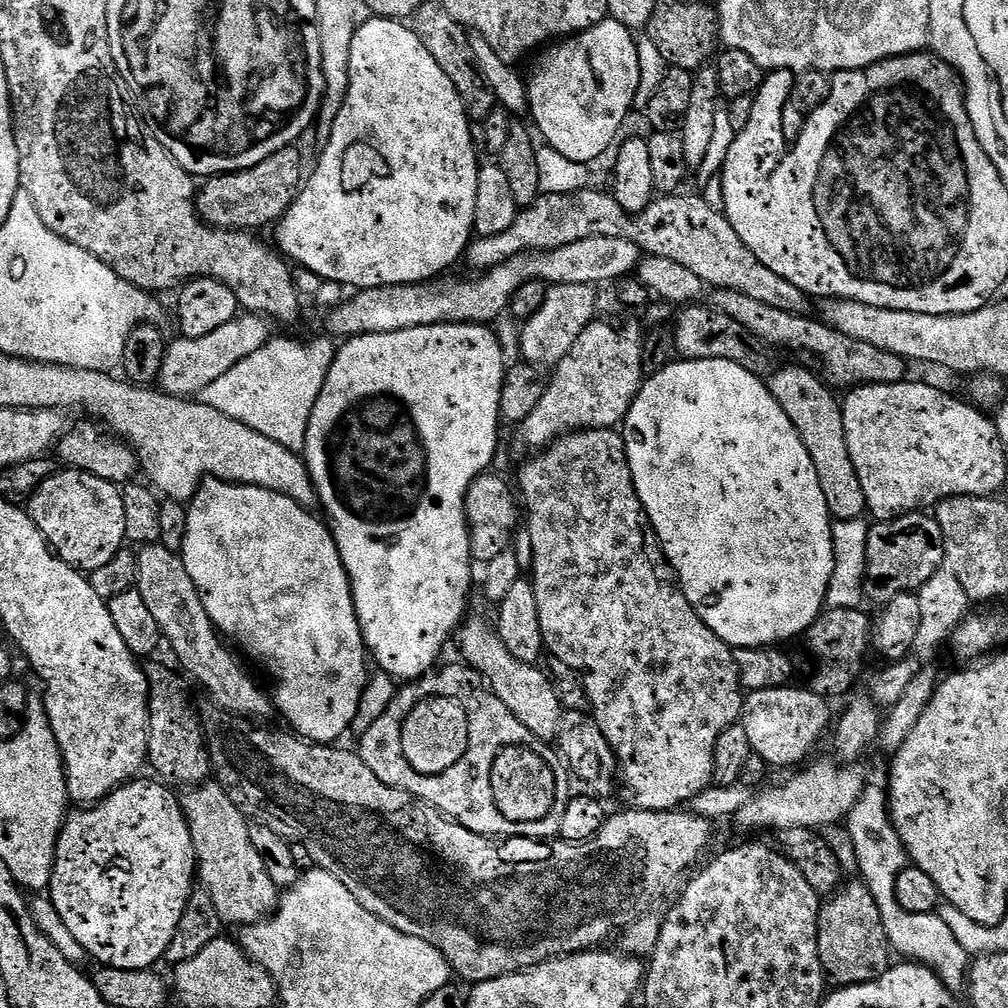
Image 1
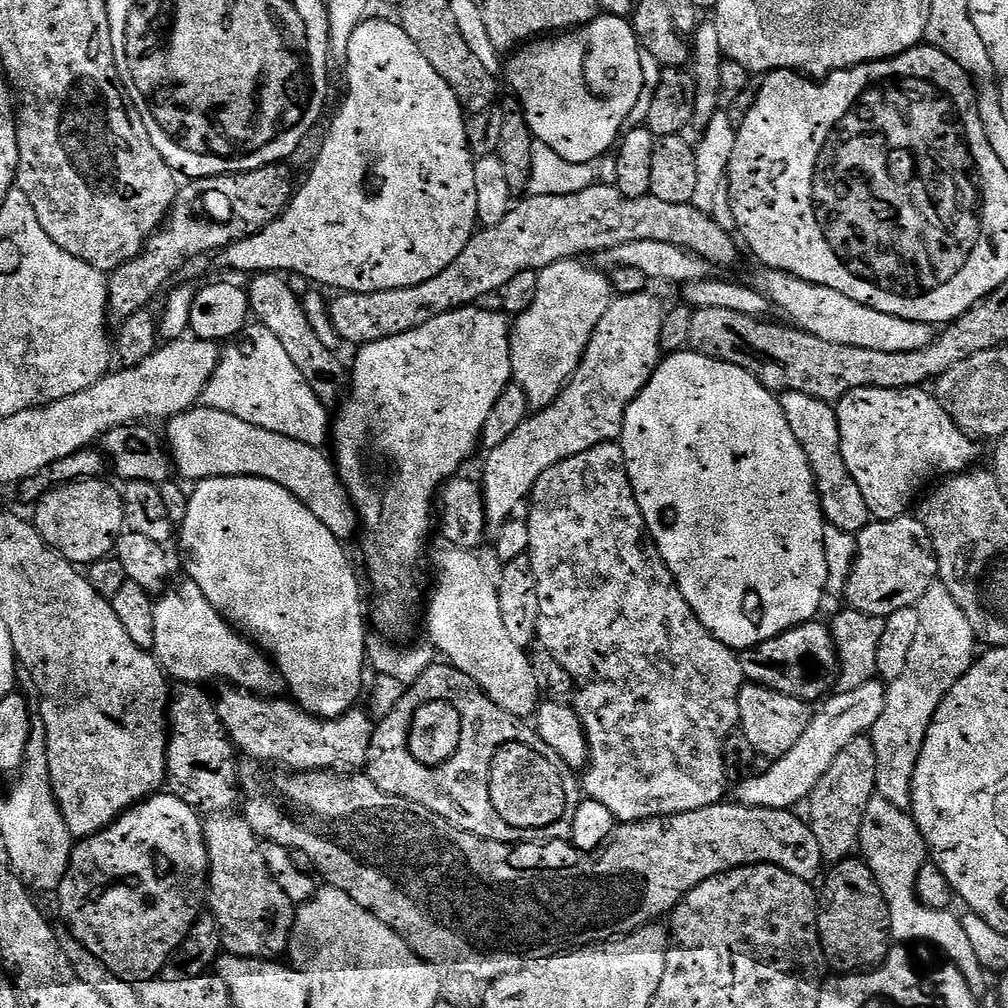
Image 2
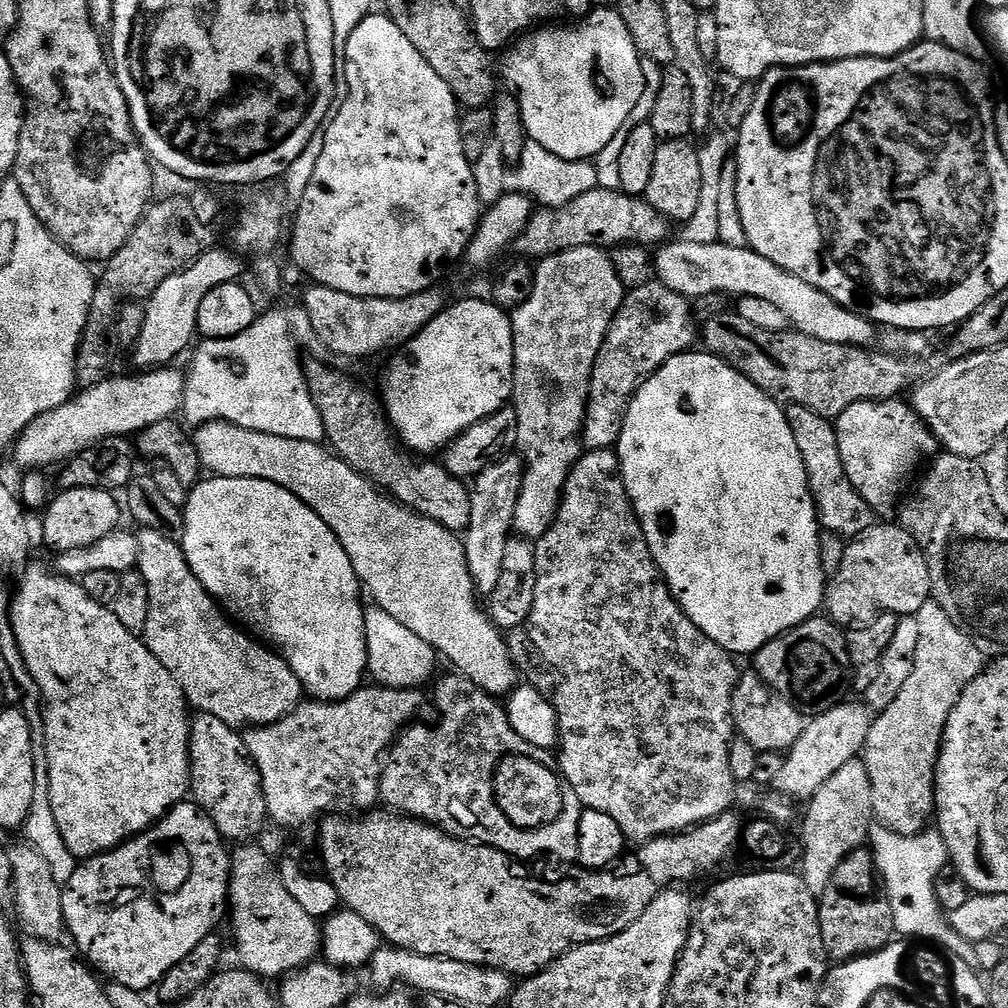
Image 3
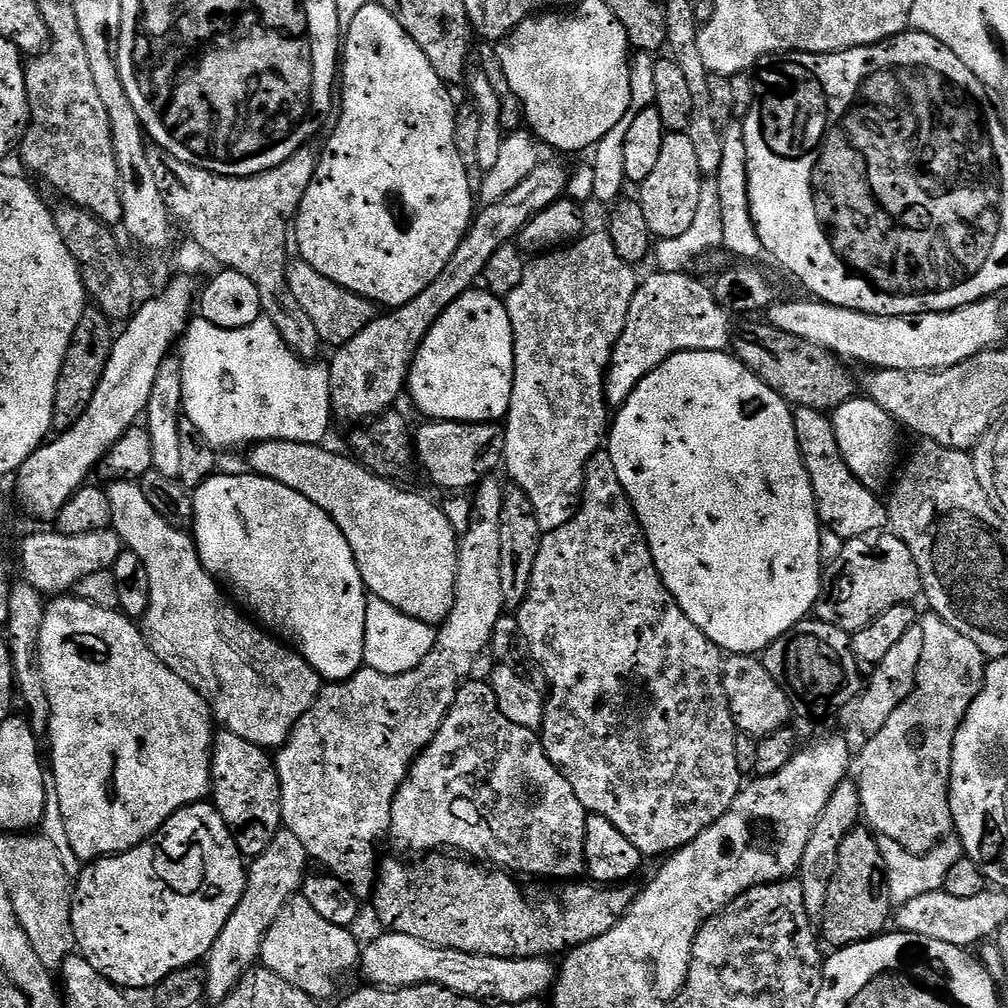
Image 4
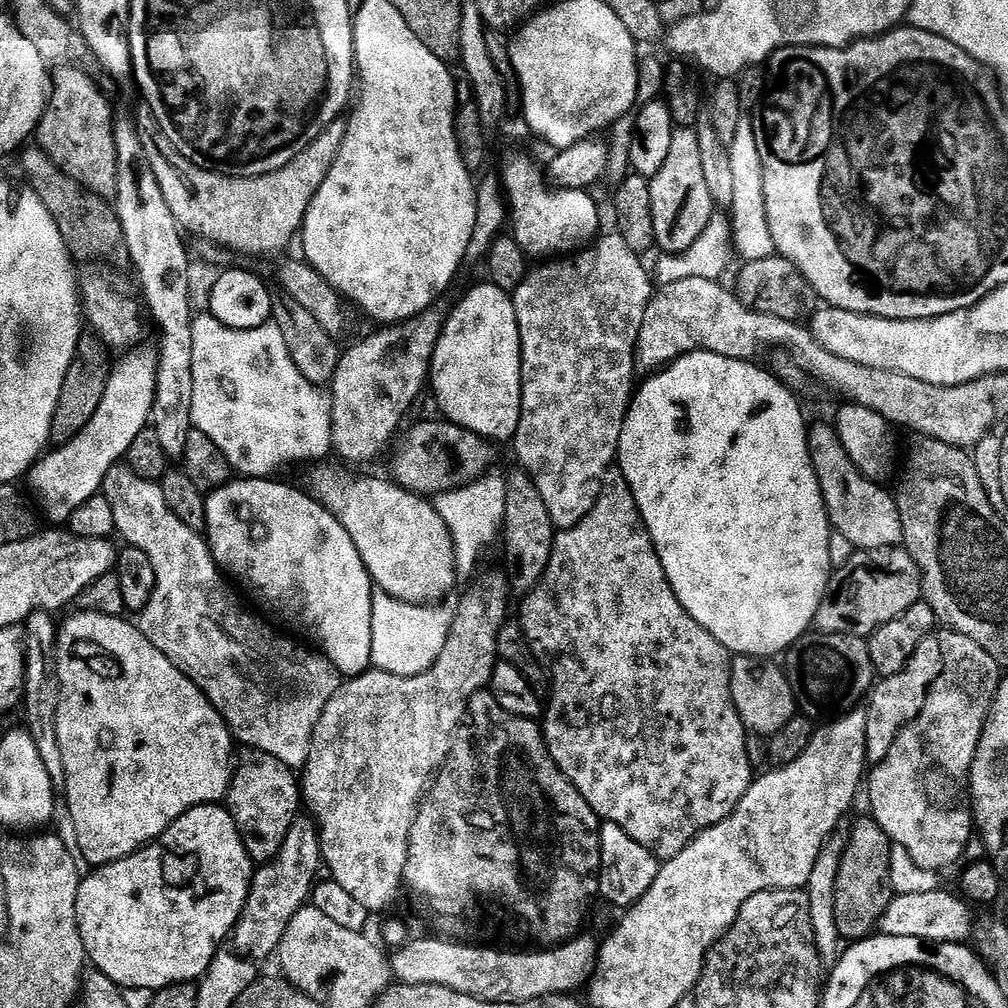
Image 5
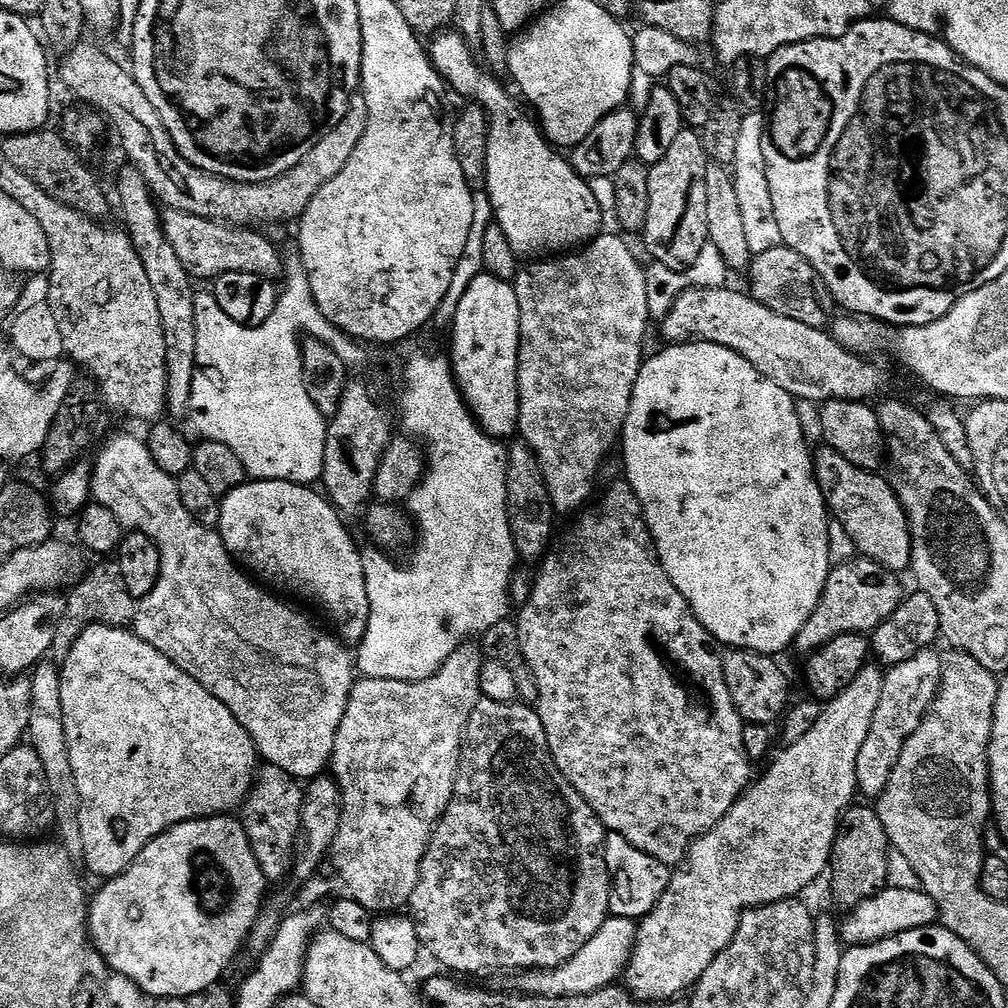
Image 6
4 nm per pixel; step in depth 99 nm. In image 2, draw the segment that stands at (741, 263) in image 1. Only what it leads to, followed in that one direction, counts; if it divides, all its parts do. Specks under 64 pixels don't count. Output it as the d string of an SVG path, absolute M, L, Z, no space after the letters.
M595 182L588 189L576 194L565 194L562 197L529 195L520 201L513 203L512 209L506 214L506 218L502 218L502 222L498 222L498 226L481 227L473 232L470 242L466 242L466 250L462 250L462 254L458 254L458 258L454 258L454 262L450 262L450 266L442 270L442 274L434 274L430 282L381 292L340 292L333 295L336 297L328 308L328 320L332 323L333 330L346 343L356 344L355 346L406 334L430 322L430 318L438 318L438 314L475 305L491 292L492 295L499 293L506 286L506 282L510 282L510 278L517 274L539 270L559 260L584 258L587 257L587 252L604 252L607 248L622 246L626 242L666 242L670 246L678 246L698 254L712 266L732 264L736 260L737 241L733 233L718 226L711 214L698 210L692 203L662 202L662 198L654 198L650 194L626 198L626 194L622 194L613 185L601 182Z

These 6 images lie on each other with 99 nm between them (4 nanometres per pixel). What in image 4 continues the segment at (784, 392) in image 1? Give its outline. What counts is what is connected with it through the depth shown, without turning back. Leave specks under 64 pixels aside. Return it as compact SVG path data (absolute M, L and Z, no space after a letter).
M797 407L792 417L798 450L802 454L806 474L810 474L821 525L846 542L859 536L868 536L872 532L885 531L889 527L885 501L877 493L862 486L862 482L854 478L850 466L846 466L846 458L842 458L842 450L838 450L838 438L834 434L831 419L823 412L802 407Z

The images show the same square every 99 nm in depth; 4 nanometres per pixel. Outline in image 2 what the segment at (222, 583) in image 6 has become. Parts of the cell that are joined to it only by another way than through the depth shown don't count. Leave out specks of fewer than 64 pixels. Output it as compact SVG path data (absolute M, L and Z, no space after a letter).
M185 579L184 585L177 592L165 591L153 603L154 610L154 646L151 651L161 668L173 681L180 684L207 685L207 680L225 680L225 685L241 688L244 692L254 692L265 698L280 698L285 695L286 685L282 674L272 663L271 659L251 640L237 632L224 617L206 602L206 594L198 590L194 581Z

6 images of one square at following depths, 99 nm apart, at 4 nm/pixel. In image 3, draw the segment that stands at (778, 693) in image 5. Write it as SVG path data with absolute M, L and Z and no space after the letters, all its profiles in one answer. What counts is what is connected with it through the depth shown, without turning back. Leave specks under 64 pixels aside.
M749 674L741 675L736 681L732 695L732 722L738 735L746 738L756 752L784 754L796 745L798 738L802 738L806 716L791 700L779 696L761 676Z

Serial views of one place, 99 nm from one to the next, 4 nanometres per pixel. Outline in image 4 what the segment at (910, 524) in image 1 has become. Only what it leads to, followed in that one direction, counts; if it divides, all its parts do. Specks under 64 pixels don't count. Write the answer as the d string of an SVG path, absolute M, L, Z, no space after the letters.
M891 531L872 532L868 536L859 536L845 543L842 558L834 565L836 577L823 585L820 597L816 599L815 619L826 622L830 626L838 626L846 633L854 633L865 628L871 620L877 620L886 610L899 604L912 604L915 596L921 595L920 571L914 562L914 554L906 546L906 542L892 535Z

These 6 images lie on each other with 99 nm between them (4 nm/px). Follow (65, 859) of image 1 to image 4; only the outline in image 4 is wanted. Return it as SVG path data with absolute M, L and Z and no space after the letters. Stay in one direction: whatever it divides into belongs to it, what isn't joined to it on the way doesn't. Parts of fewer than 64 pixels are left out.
M211 802L191 804L175 812L149 840L142 841L130 850L119 852L117 856L103 856L101 860L91 861L75 877L74 887L71 889L75 947L78 949L79 955L83 956L86 962L90 962L90 966L94 966L94 970L98 970L100 976L106 977L117 988L121 990L129 990L128 988L151 990L158 982L162 982L162 978L174 974L176 970L199 965L207 957L210 946L214 946L218 934L222 934L222 926L226 926L226 918L230 918L230 914L234 914L234 906L238 906L238 902L246 890L247 881L248 870L245 857L240 855L236 839L226 826L226 822L222 822L222 814L218 814L215 804Z

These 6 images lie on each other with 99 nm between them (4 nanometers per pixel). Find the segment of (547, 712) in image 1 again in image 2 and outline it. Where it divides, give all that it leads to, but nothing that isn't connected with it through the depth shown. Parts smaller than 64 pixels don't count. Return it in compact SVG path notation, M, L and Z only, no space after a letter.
M445 547L445 552L440 552L436 556L436 589L432 592L432 597L428 600L428 636L433 649L437 653L440 652L445 661L451 664L453 668L462 670L462 674L466 674L466 678L470 678L477 686L485 692L490 698L490 702L494 702L494 706L498 706L502 710L506 710L506 714L514 714L521 718L532 718L536 715L537 708L542 703L542 693L538 686L538 678L534 678L534 666L532 665L532 656L522 647L518 646L510 639L504 624L502 623L502 609L498 607L498 590L496 589L497 581L488 577L488 572L484 569L482 561L476 557L477 553L472 550L462 548Z

